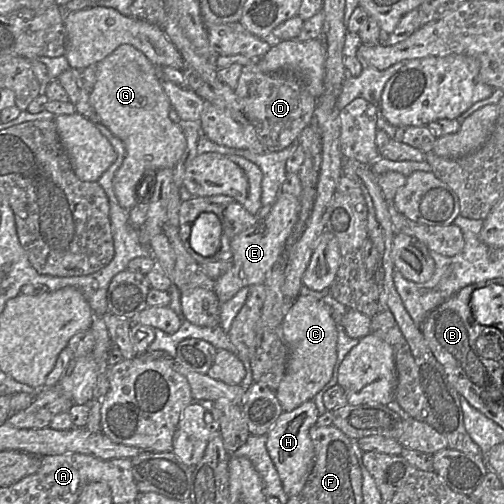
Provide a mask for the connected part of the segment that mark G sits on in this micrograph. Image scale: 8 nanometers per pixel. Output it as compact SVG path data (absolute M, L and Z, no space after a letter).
M123 44L96 66L90 104L100 122L124 143L126 154L115 173L113 187L119 205L130 211L139 197L144 197L144 188L148 193L151 182L147 180L156 178L156 171L176 166L186 149L186 138L181 127L169 118L172 106L156 77L155 65L141 51Z

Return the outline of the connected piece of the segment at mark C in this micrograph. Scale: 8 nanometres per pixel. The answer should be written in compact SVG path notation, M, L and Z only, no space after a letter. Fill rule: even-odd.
M299 295L286 314L282 339L288 346L289 358L285 375L276 390L283 411L292 411L315 395L330 381L337 360L337 324L329 305L312 296Z

